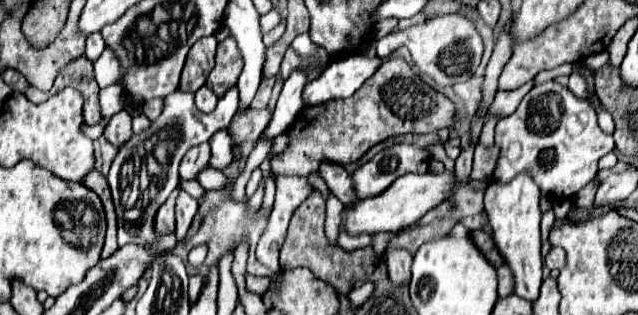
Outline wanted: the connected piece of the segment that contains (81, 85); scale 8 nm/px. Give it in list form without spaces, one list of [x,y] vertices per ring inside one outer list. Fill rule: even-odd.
[[[80,56],[78,60],[72,60],[66,68],[62,68],[62,72],[54,80],[54,86],[48,92],[28,88],[26,96],[38,104],[38,102],[44,102],[46,98],[50,98],[52,94],[58,94],[60,90],[64,90],[64,86],[72,86],[84,96],[84,120],[86,120],[86,124],[90,124],[90,126],[98,124],[98,120],[100,120],[98,90],[100,88],[98,88],[98,82],[94,80],[92,62],[86,56]]]

